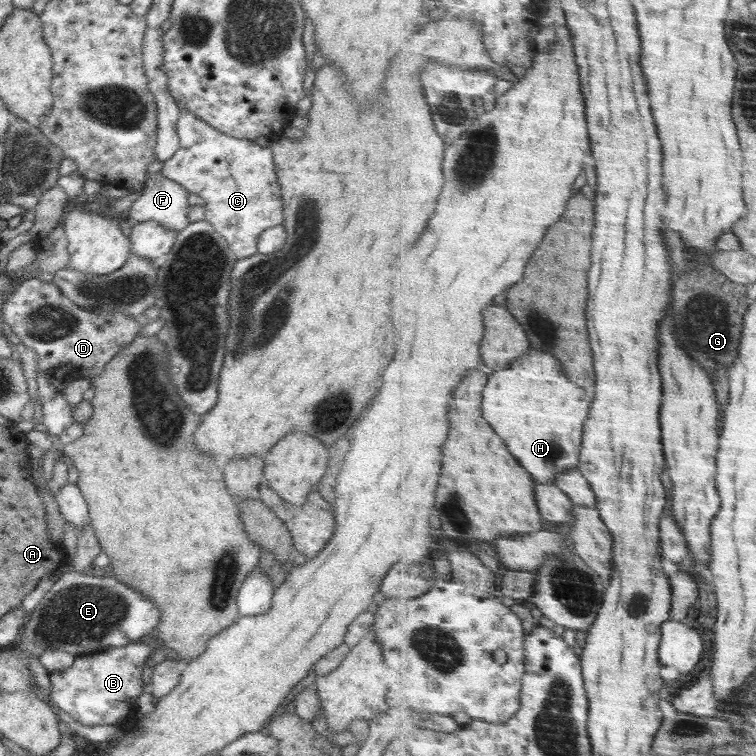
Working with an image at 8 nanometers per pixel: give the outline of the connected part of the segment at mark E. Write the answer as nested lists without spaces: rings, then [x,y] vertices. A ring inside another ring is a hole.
[[[70,571],[61,574],[52,588],[44,593],[36,608],[29,614],[21,636],[9,648],[22,660],[39,657],[45,648],[55,648],[76,655],[90,655],[106,647],[125,647],[132,641],[140,641],[142,636],[150,634],[160,623],[161,610],[140,591],[127,587],[116,577],[94,576],[88,572]]]

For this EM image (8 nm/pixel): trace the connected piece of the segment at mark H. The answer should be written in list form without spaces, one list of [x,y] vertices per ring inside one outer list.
[[[532,347],[526,356],[516,360],[511,366],[512,368],[496,372],[490,378],[488,390],[484,392],[486,420],[496,428],[496,432],[500,432],[500,436],[504,436],[504,440],[508,440],[512,452],[518,456],[524,468],[528,468],[536,476],[538,482],[554,486],[560,475],[580,466],[584,431],[588,423],[586,420],[590,420],[590,406],[592,407],[595,395],[572,381],[563,363],[551,352],[542,352],[542,349]]]

